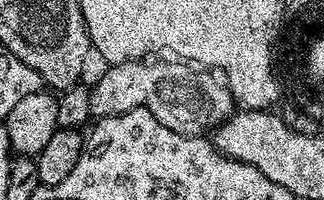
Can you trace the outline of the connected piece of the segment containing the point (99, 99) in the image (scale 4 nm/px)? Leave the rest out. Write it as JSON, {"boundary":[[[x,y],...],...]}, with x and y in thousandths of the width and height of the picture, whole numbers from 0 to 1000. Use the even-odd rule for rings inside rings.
{"boundary":[[[451,295],[392,300],[380,320],[340,325],[306,380],[306,405],[275,440],[275,530],[281,535],[278,575],[293,590],[324,580],[370,580],[414,540],[444,540],[497,610],[497,630],[522,630],[562,680],[627,680],[676,635],[698,610],[707,585],[728,555],[731,505],[713,470],[710,440],[673,375],[654,370],[639,350],[602,350],[614,360],[586,360],[574,340],[580,325],[565,320],[451,320]]]}

